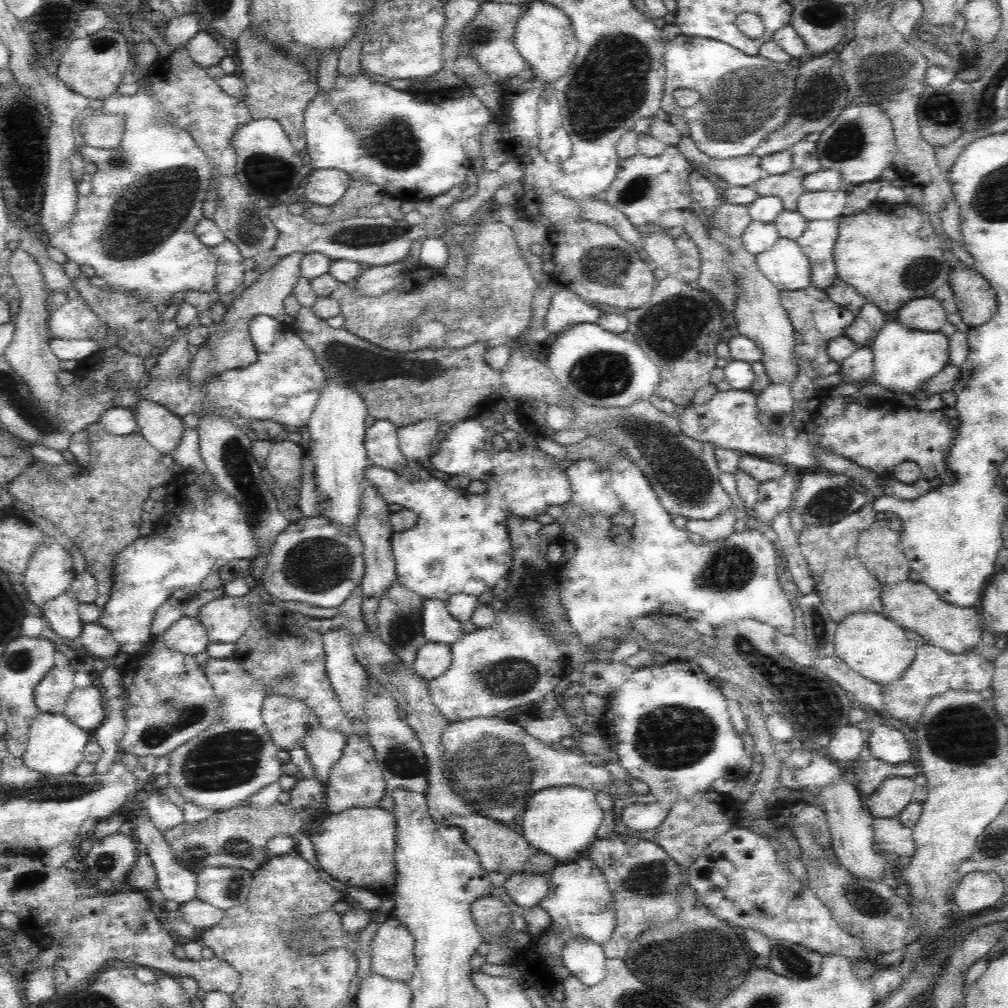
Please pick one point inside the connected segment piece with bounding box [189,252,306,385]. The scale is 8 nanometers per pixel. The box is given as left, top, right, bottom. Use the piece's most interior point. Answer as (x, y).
(228, 345)

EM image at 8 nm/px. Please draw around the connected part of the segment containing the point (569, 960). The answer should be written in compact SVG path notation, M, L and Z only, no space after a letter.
M582 935L566 940L562 948L562 962L572 976L586 986L596 986L606 973L603 947Z

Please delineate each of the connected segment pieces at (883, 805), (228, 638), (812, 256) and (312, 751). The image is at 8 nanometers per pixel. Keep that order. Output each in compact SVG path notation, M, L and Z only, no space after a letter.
M886 777L866 799L865 808L875 819L899 816L899 812L913 801L911 798L914 789L913 778Z
M250 588L250 592L241 598L224 595L203 606L197 615L204 625L210 642L233 642L241 640L249 628L249 609L252 604L274 602L266 590Z
M838 217L828 221L808 221L797 243L811 266L810 284L826 290L836 280L833 248L838 236Z
M318 725L306 734L301 747L306 750L316 769L316 778L325 783L331 766L338 762L347 744L347 728L327 729Z

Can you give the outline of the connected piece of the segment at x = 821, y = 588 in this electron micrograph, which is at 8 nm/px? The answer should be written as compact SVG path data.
M864 504L856 512L848 514L829 526L806 525L799 535L801 553L804 555L810 575L814 579L815 593L834 622L840 622L852 613L881 612L882 583L863 565L856 554L856 545L862 530L876 521L873 504Z

